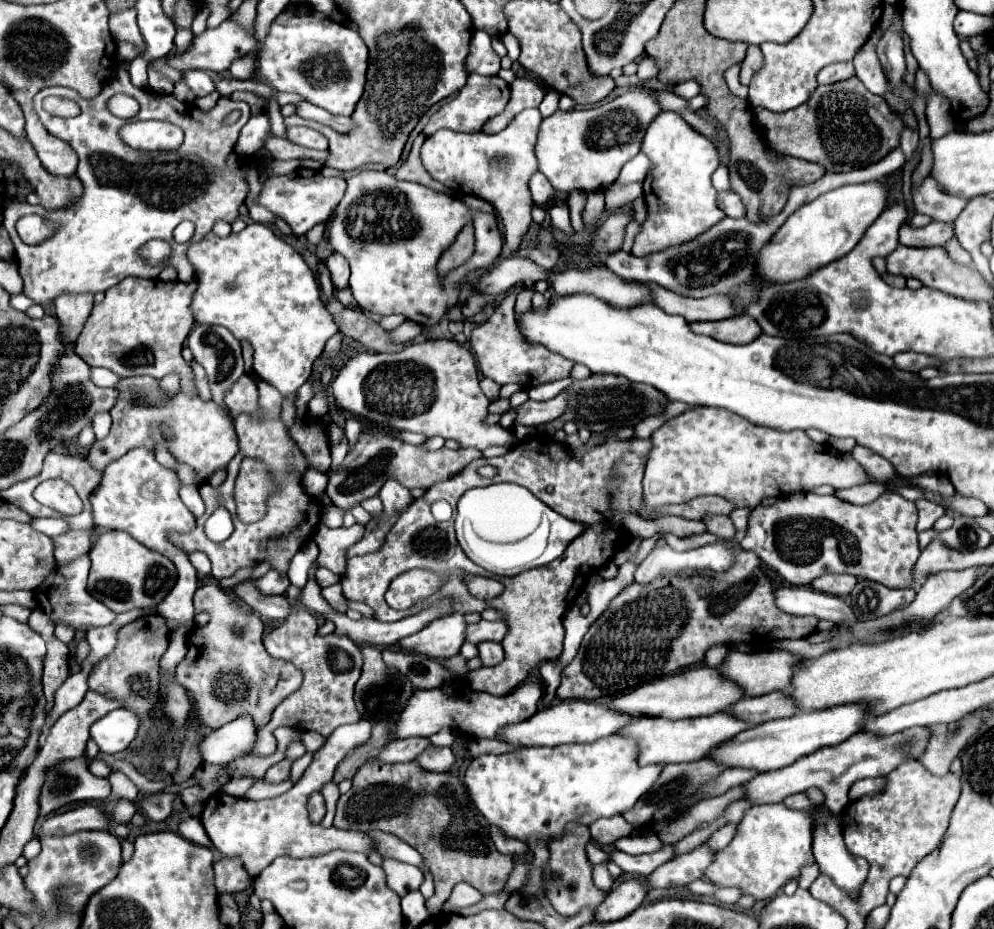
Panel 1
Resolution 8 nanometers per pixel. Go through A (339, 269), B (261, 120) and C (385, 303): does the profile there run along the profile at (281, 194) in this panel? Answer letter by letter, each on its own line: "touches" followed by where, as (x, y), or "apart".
A: apart
B: apart
C: touches (339, 202)

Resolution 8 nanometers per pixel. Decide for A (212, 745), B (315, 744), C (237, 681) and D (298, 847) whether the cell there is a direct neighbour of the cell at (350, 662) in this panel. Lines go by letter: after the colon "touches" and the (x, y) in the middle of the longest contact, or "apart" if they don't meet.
A: touches (256, 741)
B: touches (314, 731)
C: touches (285, 661)
D: touches (342, 725)

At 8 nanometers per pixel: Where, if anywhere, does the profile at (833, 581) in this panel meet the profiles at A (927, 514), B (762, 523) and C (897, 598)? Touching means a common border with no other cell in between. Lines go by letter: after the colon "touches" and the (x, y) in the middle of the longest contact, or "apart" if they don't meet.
A: apart
B: touches (833, 573)
C: touches (853, 588)

